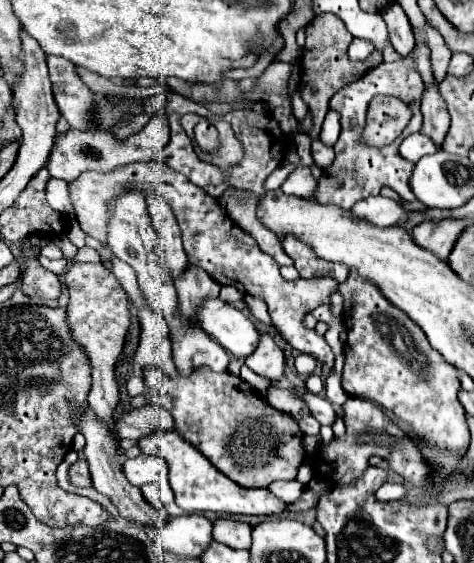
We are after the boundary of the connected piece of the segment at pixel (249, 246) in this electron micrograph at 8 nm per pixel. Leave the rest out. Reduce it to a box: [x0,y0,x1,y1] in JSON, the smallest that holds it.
[67,161,337,371]

